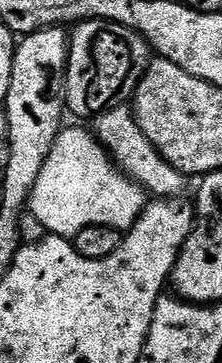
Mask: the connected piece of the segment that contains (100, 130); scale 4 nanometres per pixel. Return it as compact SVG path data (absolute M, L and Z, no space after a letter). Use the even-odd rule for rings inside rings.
M117 104L95 119L96 138L88 130L77 134L61 132L50 148L50 156L38 172L37 187L44 186L44 214L42 226L47 233L60 238L75 239L82 228L109 226L127 232L144 211L146 197L140 186L145 186L156 198L175 198L183 195L185 175L180 174L146 140L142 128L138 128L136 115L127 105ZM112 158L136 182L124 186L124 174L112 163Z

